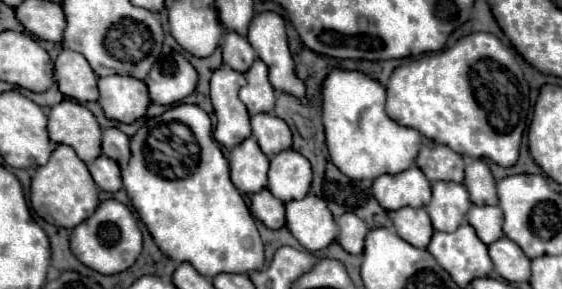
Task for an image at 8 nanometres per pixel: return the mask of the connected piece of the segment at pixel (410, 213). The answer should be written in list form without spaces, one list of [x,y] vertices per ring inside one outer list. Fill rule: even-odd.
[[[401,208],[391,212],[393,228],[399,232],[403,240],[409,244],[415,244],[415,248],[427,248],[431,236],[433,236],[433,226],[427,216],[425,208]]]

